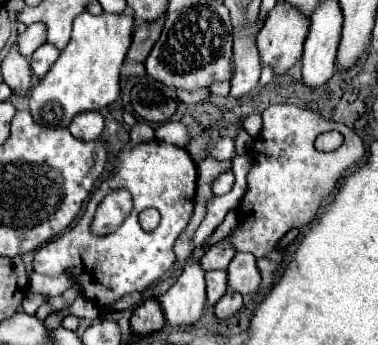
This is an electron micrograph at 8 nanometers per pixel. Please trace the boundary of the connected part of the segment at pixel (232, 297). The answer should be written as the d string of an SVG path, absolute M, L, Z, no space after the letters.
M230 290L216 302L214 306L214 314L216 314L216 320L218 322L224 322L228 320L234 312L238 312L242 308L242 296L240 294L232 294Z

